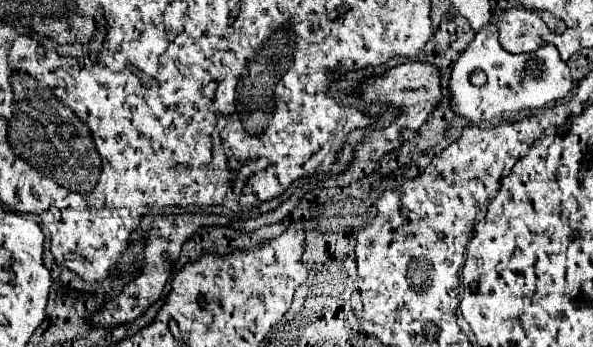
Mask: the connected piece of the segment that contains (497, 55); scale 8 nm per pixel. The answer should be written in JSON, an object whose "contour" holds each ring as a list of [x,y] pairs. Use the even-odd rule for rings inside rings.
{"contour":[[[486,24],[476,38],[470,42],[470,46],[462,52],[458,62],[454,64],[452,78],[450,78],[450,92],[452,92],[452,108],[460,116],[472,120],[472,122],[488,122],[488,120],[500,120],[510,118],[522,110],[542,108],[550,102],[562,100],[570,94],[572,76],[566,62],[562,62],[556,46],[546,44],[544,48],[538,48],[538,66],[540,74],[538,78],[526,72],[528,62],[532,60],[532,54],[510,54],[506,52],[498,42],[498,30],[494,24]],[[484,70],[488,76],[488,84],[482,88],[476,88],[470,84],[470,72]]]}

